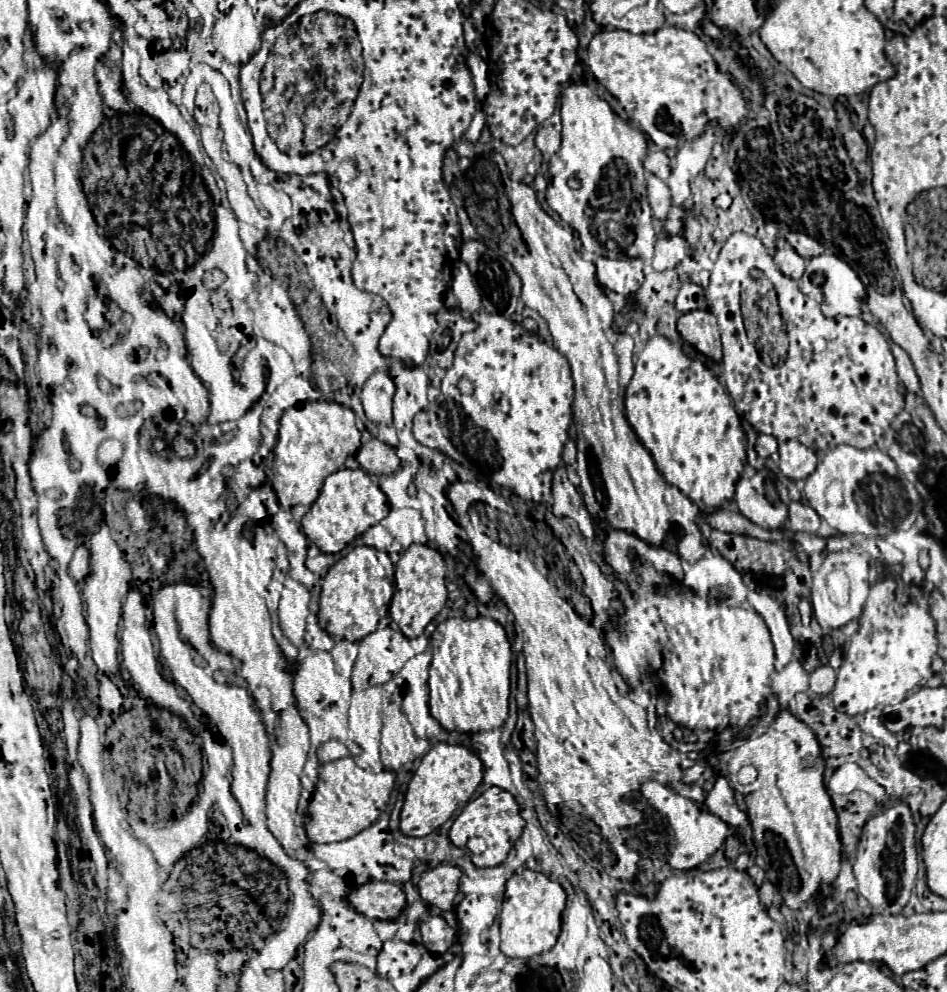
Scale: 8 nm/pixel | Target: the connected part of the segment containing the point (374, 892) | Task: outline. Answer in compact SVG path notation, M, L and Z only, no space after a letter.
M370 882L350 892L348 904L372 920L396 920L406 910L406 896L398 884Z

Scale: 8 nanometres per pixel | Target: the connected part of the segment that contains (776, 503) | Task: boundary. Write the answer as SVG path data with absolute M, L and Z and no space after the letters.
M770 470L742 474L736 482L736 506L750 522L764 530L776 530L786 520L786 486Z

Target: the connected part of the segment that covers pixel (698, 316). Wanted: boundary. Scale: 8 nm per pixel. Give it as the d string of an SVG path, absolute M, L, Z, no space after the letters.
M692 310L682 314L676 322L676 332L690 344L694 344L702 354L712 360L720 360L720 344L718 344L718 324L712 312Z

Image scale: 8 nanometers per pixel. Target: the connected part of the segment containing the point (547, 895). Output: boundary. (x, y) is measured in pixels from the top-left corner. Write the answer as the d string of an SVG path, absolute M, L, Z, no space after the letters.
M520 868L504 886L504 900L500 904L500 952L508 960L526 960L550 950L560 932L560 912L566 896L560 884L542 872Z

